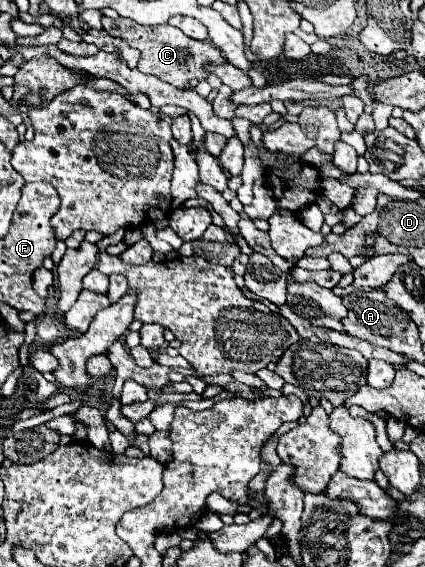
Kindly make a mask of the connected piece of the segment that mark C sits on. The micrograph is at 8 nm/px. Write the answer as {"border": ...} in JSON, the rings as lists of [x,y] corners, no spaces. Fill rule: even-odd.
{"border":[[[103,16],[103,28],[111,34],[117,36],[121,40],[125,40],[129,46],[137,48],[141,52],[141,64],[137,64],[137,70],[143,74],[153,74],[157,78],[161,78],[163,82],[173,84],[175,88],[187,88],[189,82],[195,80],[207,80],[207,76],[211,74],[209,70],[205,70],[207,64],[223,64],[225,56],[219,48],[215,48],[209,42],[199,42],[193,40],[189,36],[185,36],[179,28],[169,26],[169,24],[161,24],[157,28],[153,26],[141,26],[133,20],[125,20],[125,18],[107,18]]]}

